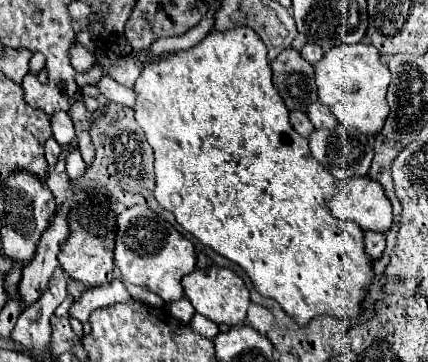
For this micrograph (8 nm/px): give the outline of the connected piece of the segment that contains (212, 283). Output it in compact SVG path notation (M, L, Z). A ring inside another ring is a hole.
M208 266L204 270L194 270L186 278L182 278L182 288L186 298L192 302L194 310L206 318L210 318L216 324L226 324L226 326L242 326L246 320L246 310L250 304L248 290L238 274L234 274L230 268L222 266Z

